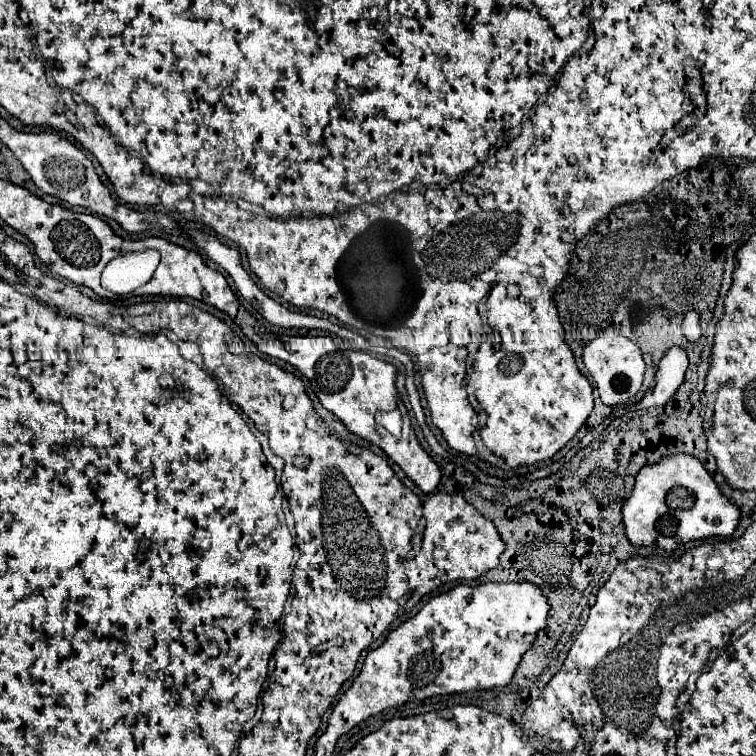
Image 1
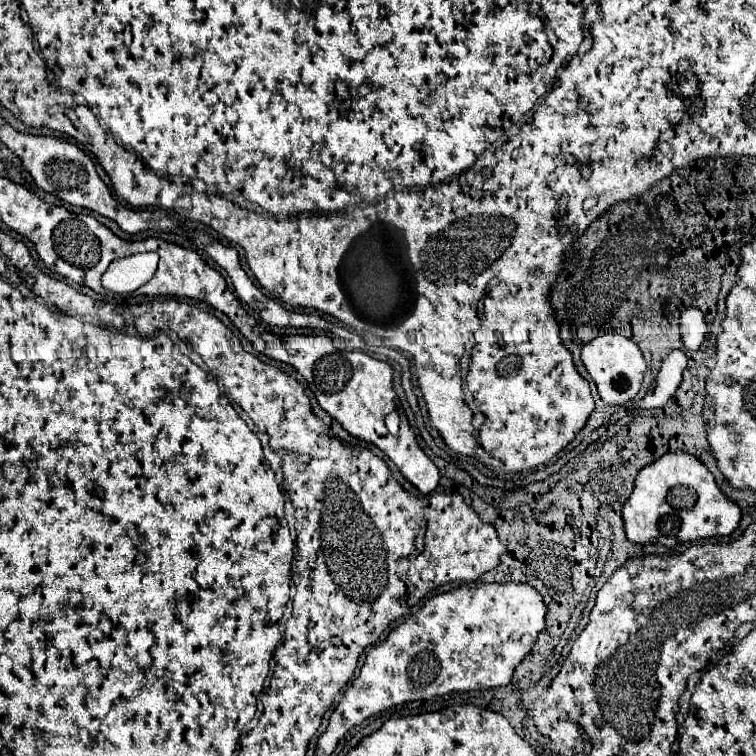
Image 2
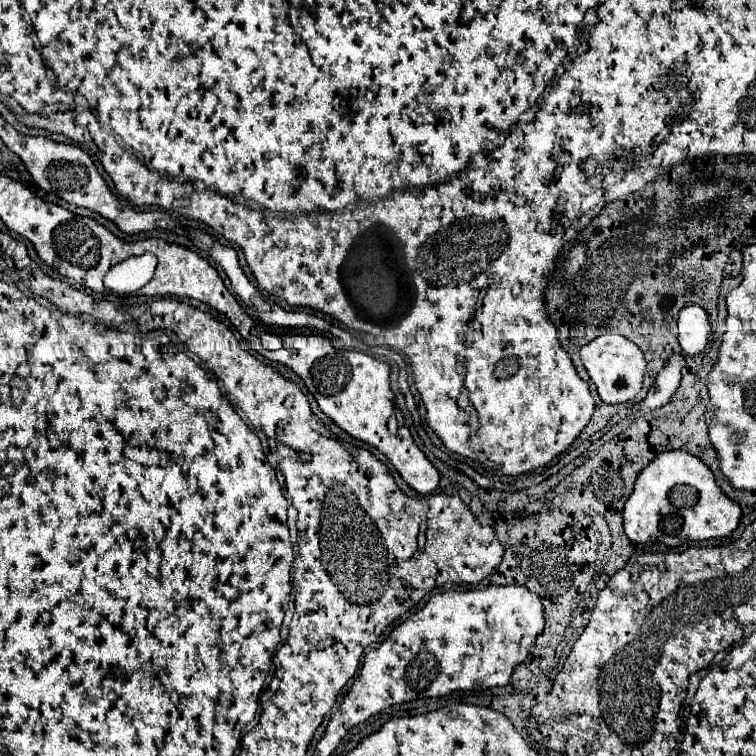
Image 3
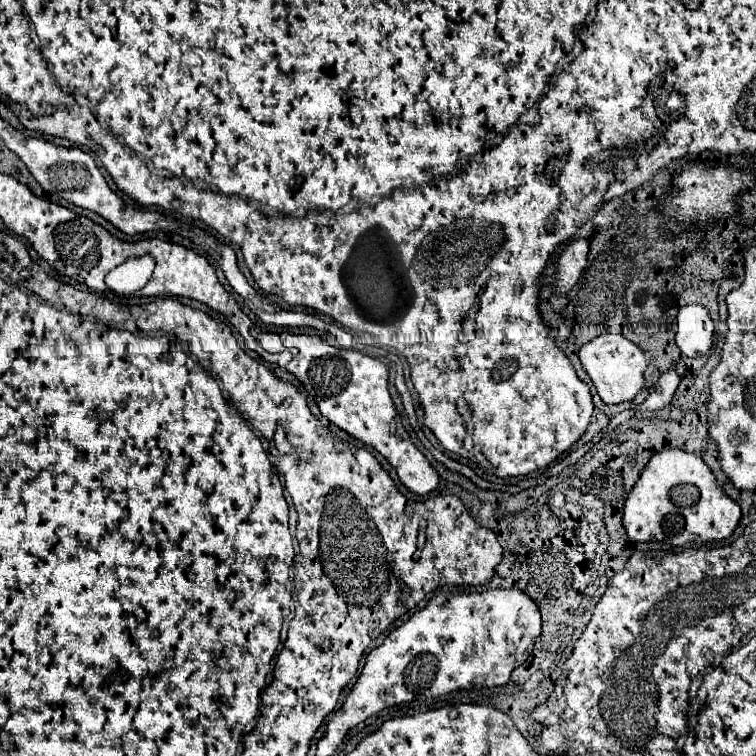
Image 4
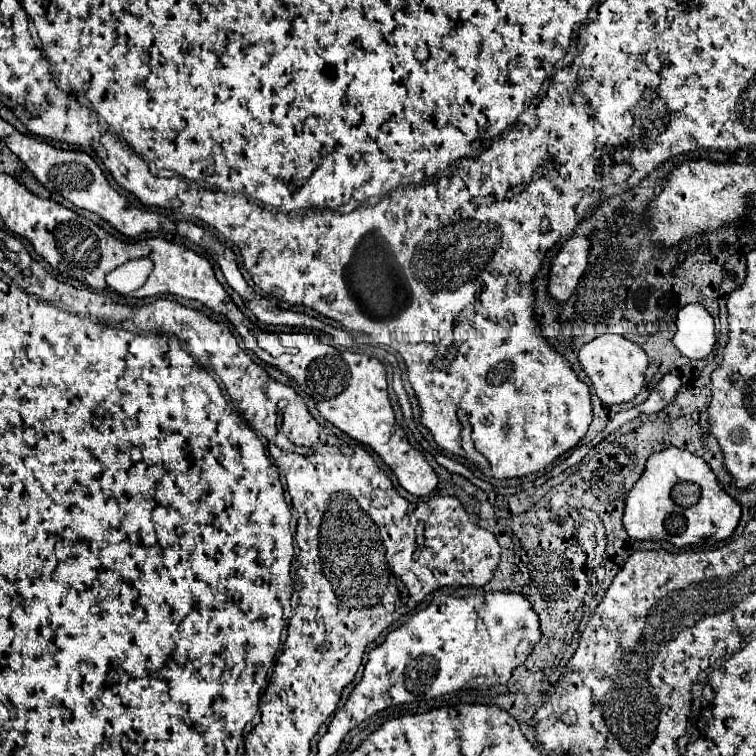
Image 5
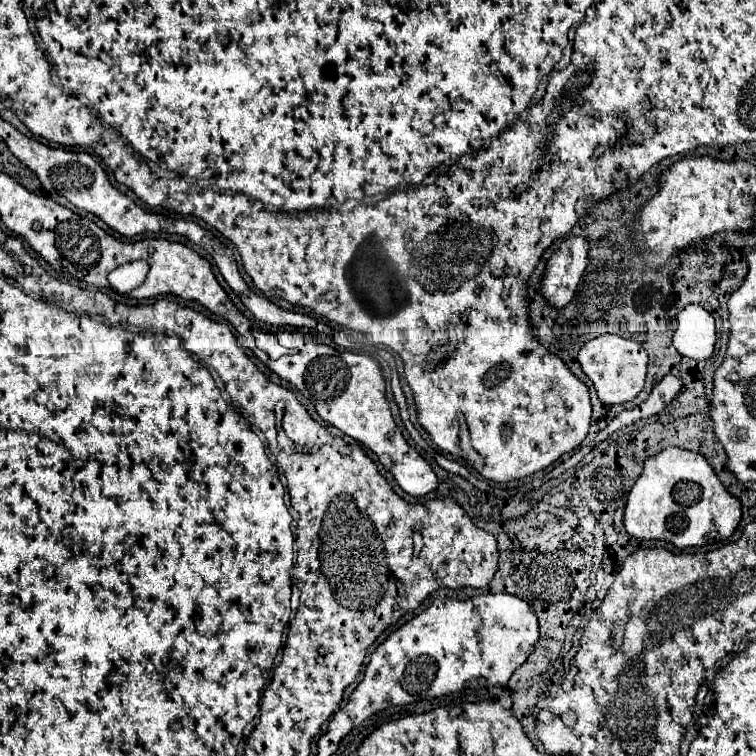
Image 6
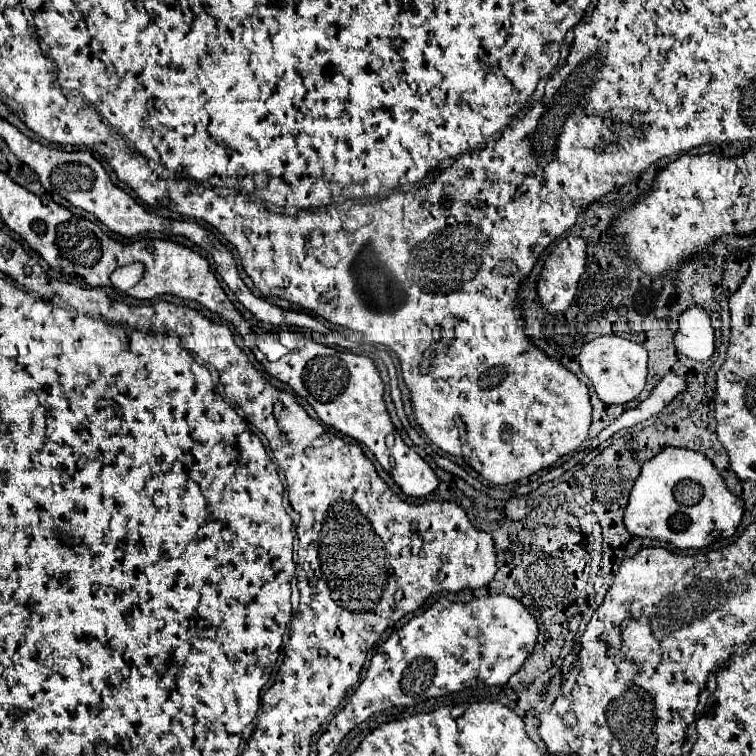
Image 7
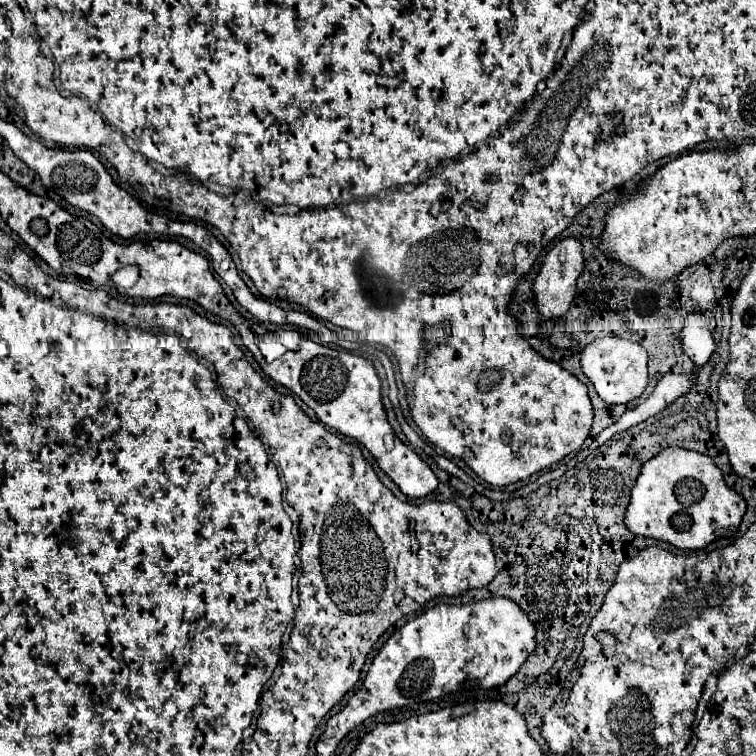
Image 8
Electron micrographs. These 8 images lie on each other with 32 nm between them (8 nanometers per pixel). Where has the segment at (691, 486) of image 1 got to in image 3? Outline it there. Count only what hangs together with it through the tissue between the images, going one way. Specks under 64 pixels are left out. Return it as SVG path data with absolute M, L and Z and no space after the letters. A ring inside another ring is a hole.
M674 450L674 452L664 452L658 458L646 466L634 484L634 492L630 494L626 506L624 506L624 530L626 536L636 542L636 544L646 544L646 542L662 542L670 548L686 544L686 542L698 542L698 540L710 540L710 538L726 538L730 536L740 522L740 506L732 502L718 486L714 480L714 474L710 468L696 456Z

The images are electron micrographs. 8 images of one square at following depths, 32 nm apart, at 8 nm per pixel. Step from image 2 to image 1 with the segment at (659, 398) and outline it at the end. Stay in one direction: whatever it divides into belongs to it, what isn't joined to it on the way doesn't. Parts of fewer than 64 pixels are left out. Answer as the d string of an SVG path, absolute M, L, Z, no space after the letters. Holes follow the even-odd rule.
M678 346L670 348L658 364L654 384L646 390L644 398L638 404L642 408L664 406L684 382L687 368L688 357L685 349Z

